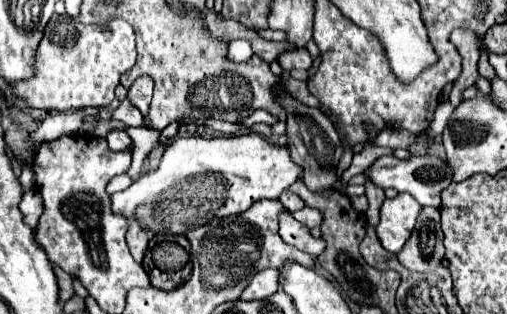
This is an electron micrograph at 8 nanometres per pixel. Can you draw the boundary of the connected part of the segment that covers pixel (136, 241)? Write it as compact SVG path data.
M129 221L129 231L127 231L127 247L133 255L135 261L143 263L147 245L149 245L149 233L143 233L143 229L139 229L139 225L135 225L133 221Z

